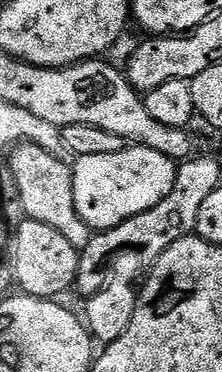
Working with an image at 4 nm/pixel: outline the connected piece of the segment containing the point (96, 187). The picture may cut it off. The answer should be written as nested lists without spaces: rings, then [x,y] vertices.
[[[141,145],[123,146],[120,153],[96,153],[96,157],[77,157],[72,164],[72,170],[76,211],[94,233],[110,231],[140,213],[148,213],[148,209],[160,205],[160,201],[164,201],[164,197],[172,193],[178,180],[175,160],[164,157],[164,153],[156,153],[156,149]]]

